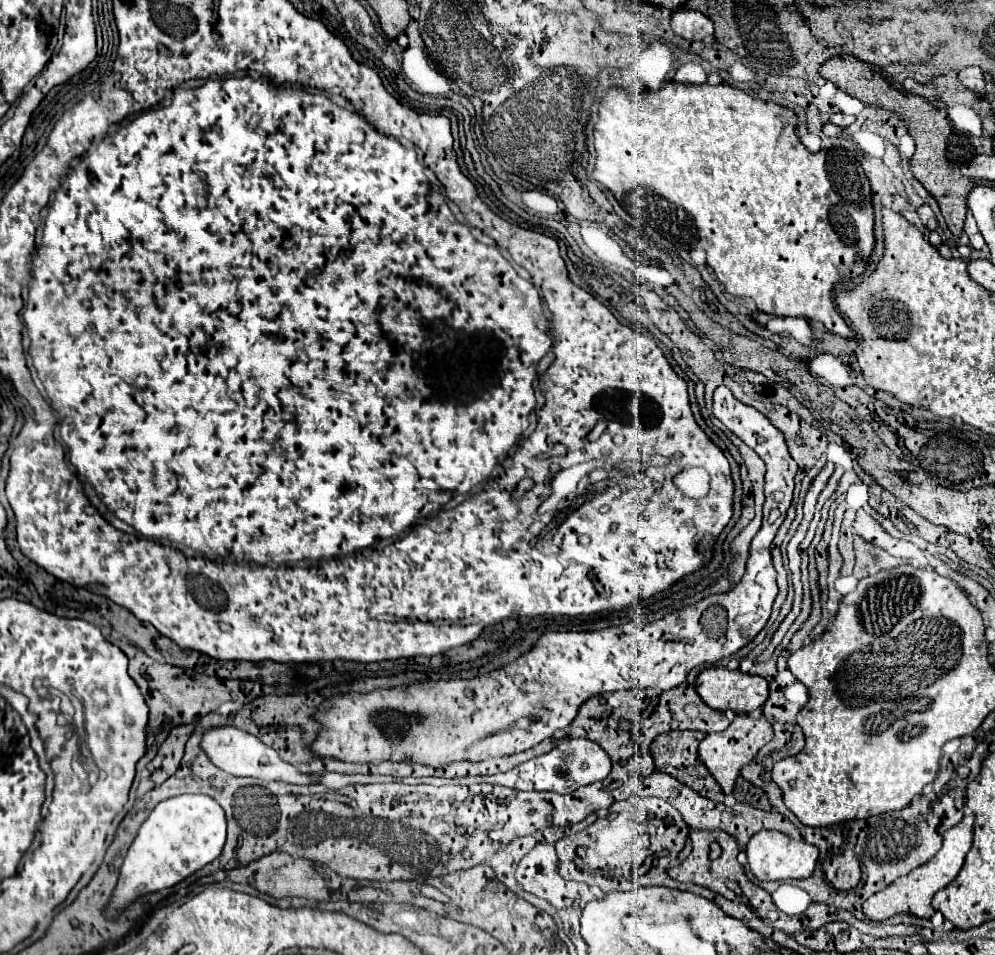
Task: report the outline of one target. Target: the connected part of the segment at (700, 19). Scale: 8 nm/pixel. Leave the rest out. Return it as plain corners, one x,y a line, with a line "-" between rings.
680,7
672,13
672,23
670,23
672,31
688,41
704,41
708,39
714,29
712,29
712,21
698,11

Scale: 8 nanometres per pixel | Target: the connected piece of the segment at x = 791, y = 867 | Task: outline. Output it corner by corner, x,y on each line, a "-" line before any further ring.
778,831
756,833
746,845
748,865
756,879
760,881
788,881
788,879
806,879
814,873
820,851
816,845
806,843
804,839
792,839

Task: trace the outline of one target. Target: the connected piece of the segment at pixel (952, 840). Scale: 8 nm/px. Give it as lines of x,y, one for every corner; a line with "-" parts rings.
964,811
964,819
956,827
948,829
948,833
944,835
944,845
936,853
936,857
930,859
928,863
924,863
922,867
910,871
908,875
898,877
886,889
882,889
882,891
874,893
872,897
868,897
864,901
864,915
870,921
886,921
886,919
894,917
896,913
912,913
916,917
930,919
936,913
932,909
932,905
930,905
934,893
944,889
958,875
958,871
960,871
960,867
964,863
964,857
966,857
966,853
968,853
968,849
972,845
972,825
974,825
974,813

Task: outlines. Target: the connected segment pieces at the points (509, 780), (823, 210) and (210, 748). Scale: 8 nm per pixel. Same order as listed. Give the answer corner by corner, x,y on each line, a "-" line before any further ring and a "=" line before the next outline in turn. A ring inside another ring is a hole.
568,739
554,747
550,753
534,757
506,773
496,773
488,777
464,777
464,779
436,779
436,777
422,777
422,779
404,779
404,783
430,783
430,785
448,785
448,783
496,783
520,791
554,791
554,793
574,793
578,787
602,781
610,773
610,757
608,753
590,739
=
668,81
660,91
646,91
636,101
630,99
630,95
624,89
608,89
600,103
600,115
598,123
594,127
594,145
596,145
596,167
594,167
594,179
610,189
624,211
638,213
652,229
656,229
666,241
678,247
700,247
706,251
706,265
712,267
712,271
718,275
718,281
724,285
724,291
734,297
748,297
754,301
756,309
768,315
776,317
802,317
806,321
820,321
824,327
840,335
844,339
856,339
856,333
846,325
846,321
840,317
840,313
834,307
832,291
840,281
850,281
866,271
866,265
872,257
876,237
874,237
874,205
872,205
872,189
870,181
856,161
854,153
844,149
844,163
830,163
828,155
824,151
810,153
796,135
796,115
794,111
754,99
746,95
742,89
730,87
730,85
680,85
674,81
=
214,727
204,731
202,735
202,743
200,747
204,749
204,753
210,757
210,761
230,773
230,775
238,775
238,777
256,777
256,779
264,779
264,781
284,781
284,783
294,783
294,785
310,785
310,783
322,783
328,785
330,789
342,789
346,785
368,785
368,783
394,783
398,781
396,777
378,777
378,775
340,775
340,773
320,773
320,775
304,775
300,771
296,771
294,767
290,767
286,761
282,761
278,757
278,753
264,745
258,737
236,729
236,727

